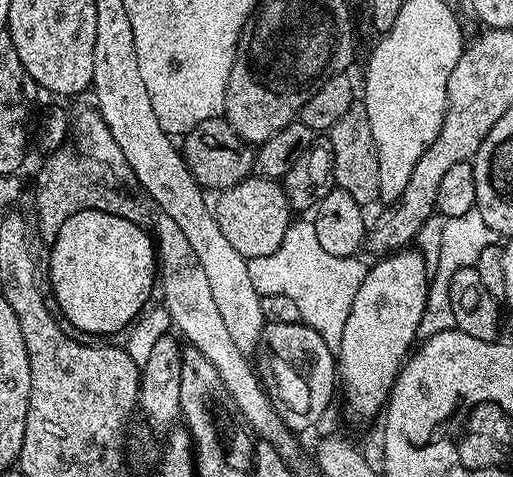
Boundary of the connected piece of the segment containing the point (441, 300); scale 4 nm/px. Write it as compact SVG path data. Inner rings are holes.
M475 207L464 215L446 218L441 240L439 267L430 278L427 305L424 307L423 319L419 321L417 335L420 340L430 338L431 335L437 335L440 331L456 328L455 311L452 310L450 301L450 281L454 277L454 273L462 270L463 267L475 267L479 255L488 246L496 244L496 241L497 235L487 226L482 213Z

